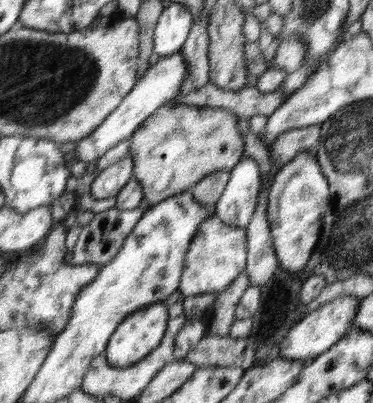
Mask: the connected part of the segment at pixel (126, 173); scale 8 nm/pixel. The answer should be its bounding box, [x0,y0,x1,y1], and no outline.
[89,156,133,200]

